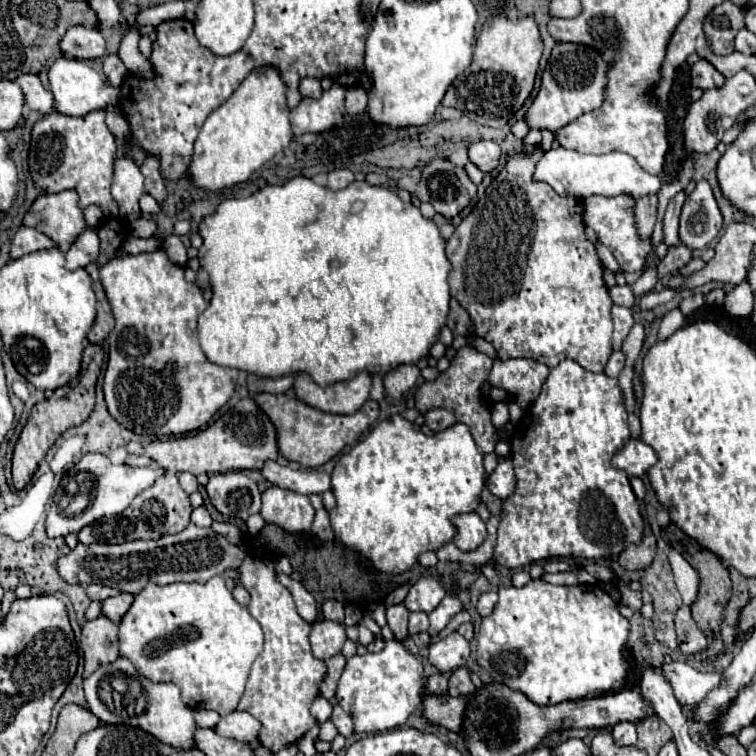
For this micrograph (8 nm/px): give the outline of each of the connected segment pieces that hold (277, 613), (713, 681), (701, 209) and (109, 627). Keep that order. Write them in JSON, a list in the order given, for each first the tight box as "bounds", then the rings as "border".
[{"bounds":[238,558,326,752],"border":[[[246,558],[238,572],[240,586],[244,586],[250,594],[248,612],[260,622],[266,638],[262,654],[252,664],[238,710],[246,710],[258,718],[262,722],[262,730],[258,734],[260,744],[272,752],[280,752],[282,748],[296,744],[316,724],[310,714],[310,706],[320,694],[318,686],[326,676],[326,664],[312,656],[308,642],[312,624],[296,612],[292,594],[278,582],[274,564],[270,560]]]},{"bounds":[662,662,724,714],"border":[[[670,662],[670,664],[664,664],[662,670],[664,670],[664,676],[670,680],[672,690],[676,698],[682,702],[686,714],[698,704],[694,700],[700,700],[700,692],[704,700],[708,690],[714,690],[716,686],[720,686],[724,678],[722,672],[700,672],[688,666],[686,662]]]},{"bounds":[680,180,722,250],"border":[[[706,180],[696,182],[680,214],[680,242],[690,250],[702,250],[718,238],[722,230],[722,212]]]},{"bounds":[82,616,120,676],"border":[[[98,616],[82,626],[82,648],[84,648],[84,676],[90,676],[100,666],[114,662],[120,656],[118,650],[118,626]]]}]

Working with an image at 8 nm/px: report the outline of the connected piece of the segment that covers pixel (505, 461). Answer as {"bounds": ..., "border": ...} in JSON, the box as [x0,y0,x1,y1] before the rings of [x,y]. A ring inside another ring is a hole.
{"bounds":[486,458,514,500],"border":[[[502,458],[496,466],[496,470],[488,476],[486,480],[486,488],[490,490],[490,494],[498,496],[500,500],[506,500],[512,492],[514,492],[514,468],[512,468],[512,460],[510,458]]]}

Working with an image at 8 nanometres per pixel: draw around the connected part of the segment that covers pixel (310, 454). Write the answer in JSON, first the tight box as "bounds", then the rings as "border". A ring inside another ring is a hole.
{"bounds":[252,392,378,468],"border":[[[260,392],[260,394],[254,394],[252,398],[276,426],[278,452],[284,458],[298,462],[302,468],[320,468],[330,458],[340,454],[346,446],[358,442],[360,434],[368,432],[378,418],[378,404],[374,400],[366,400],[356,414],[338,416],[338,414],[326,414],[322,410],[316,410],[296,398],[288,398],[286,394]]]}

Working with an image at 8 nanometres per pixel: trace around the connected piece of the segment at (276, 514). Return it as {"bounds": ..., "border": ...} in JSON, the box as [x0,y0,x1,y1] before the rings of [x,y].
{"bounds":[260,486,314,532],"border":[[[278,486],[262,494],[260,514],[268,524],[278,524],[286,532],[306,532],[314,520],[314,508],[308,496]]]}

